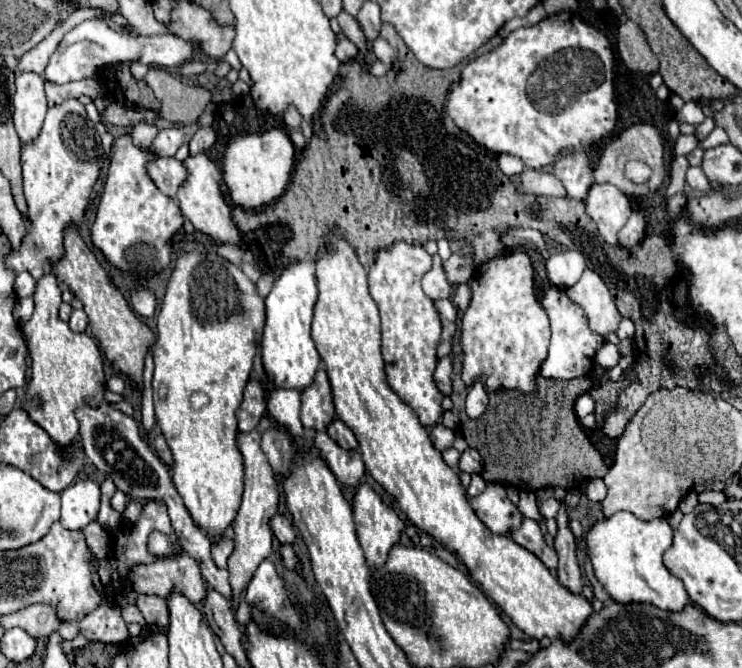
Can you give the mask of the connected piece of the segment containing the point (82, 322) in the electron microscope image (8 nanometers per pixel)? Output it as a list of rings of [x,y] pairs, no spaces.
[[[83,309],[73,311],[73,315],[71,315],[71,319],[69,319],[69,327],[71,327],[73,331],[83,333],[83,331],[85,331],[85,327],[87,327],[87,323],[89,323],[89,319],[87,319],[87,315],[85,315],[85,311],[83,311]]]

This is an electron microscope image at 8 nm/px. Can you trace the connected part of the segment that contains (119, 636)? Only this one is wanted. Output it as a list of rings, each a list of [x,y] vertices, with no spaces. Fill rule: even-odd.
[[[115,603],[113,605],[101,605],[99,609],[95,609],[91,615],[87,615],[79,623],[75,623],[75,621],[63,621],[61,627],[59,627],[59,635],[63,639],[73,639],[79,633],[85,635],[89,641],[101,641],[101,643],[125,643],[125,641],[129,641],[127,623],[121,617],[121,607],[117,607]]]

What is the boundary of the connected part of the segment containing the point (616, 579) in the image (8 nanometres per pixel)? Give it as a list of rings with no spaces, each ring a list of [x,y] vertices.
[[[619,511],[609,519],[597,519],[585,533],[585,551],[591,559],[595,579],[607,589],[615,603],[647,603],[665,611],[681,611],[687,603],[687,589],[663,565],[663,553],[673,545],[673,529],[665,517],[643,521],[633,513]]]

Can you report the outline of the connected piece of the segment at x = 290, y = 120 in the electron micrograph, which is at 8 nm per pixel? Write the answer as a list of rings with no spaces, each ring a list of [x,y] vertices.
[[[289,107],[283,113],[283,121],[285,121],[287,129],[301,129],[301,115],[295,111],[295,107]]]

